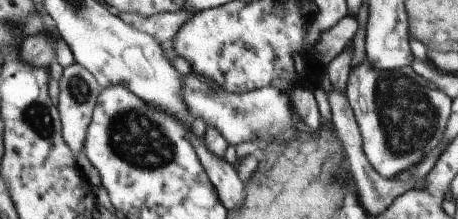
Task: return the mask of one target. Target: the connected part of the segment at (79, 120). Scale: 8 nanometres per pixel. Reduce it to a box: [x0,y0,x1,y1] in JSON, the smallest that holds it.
[57,61,103,156]

